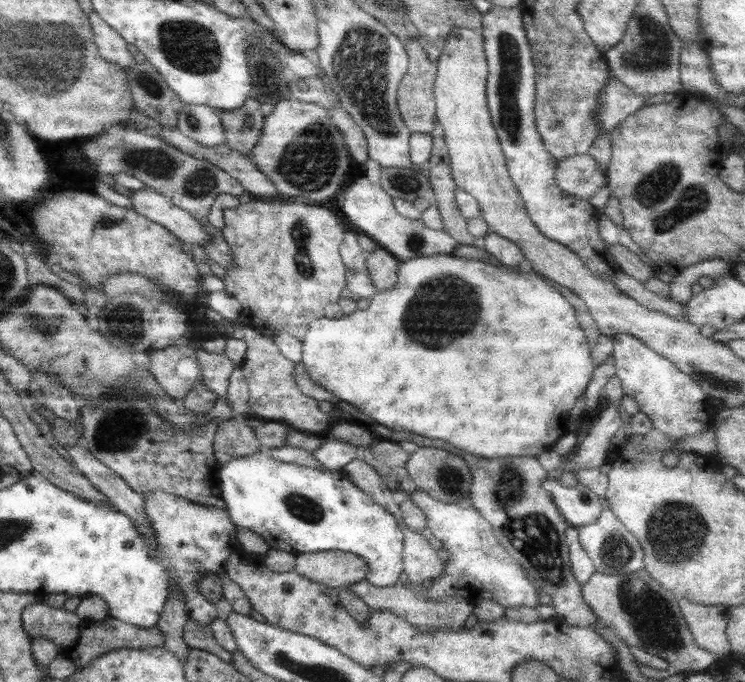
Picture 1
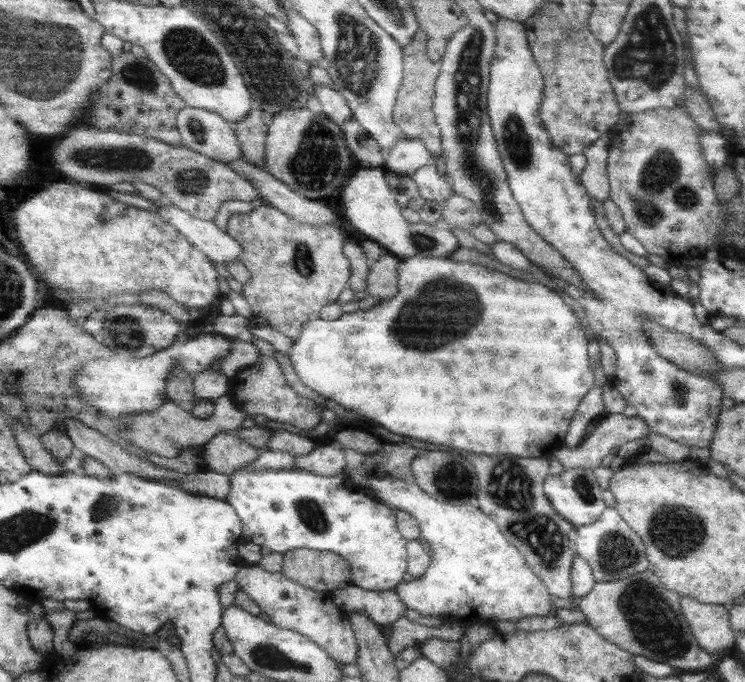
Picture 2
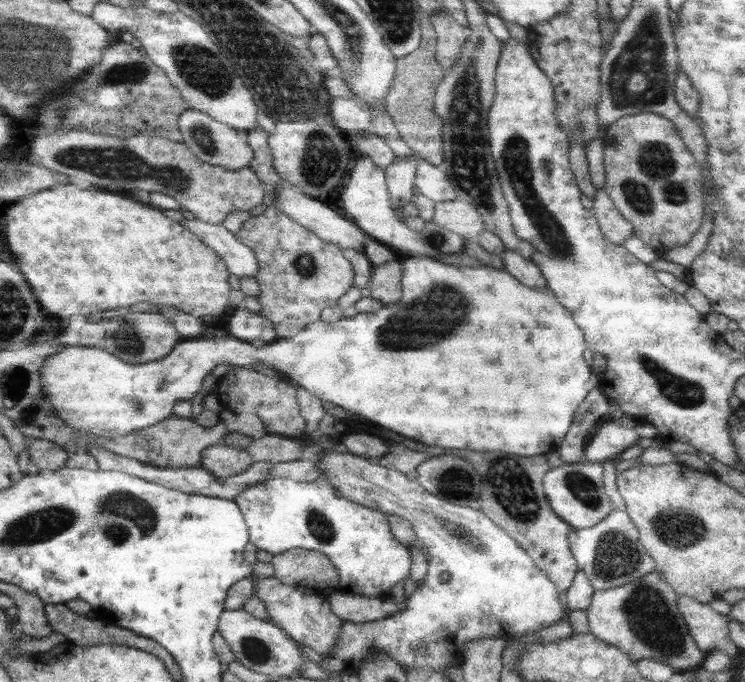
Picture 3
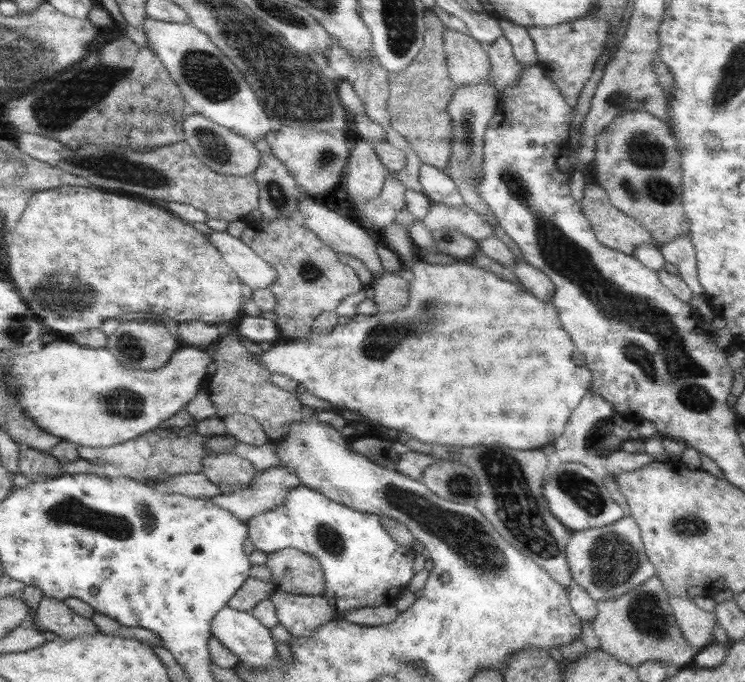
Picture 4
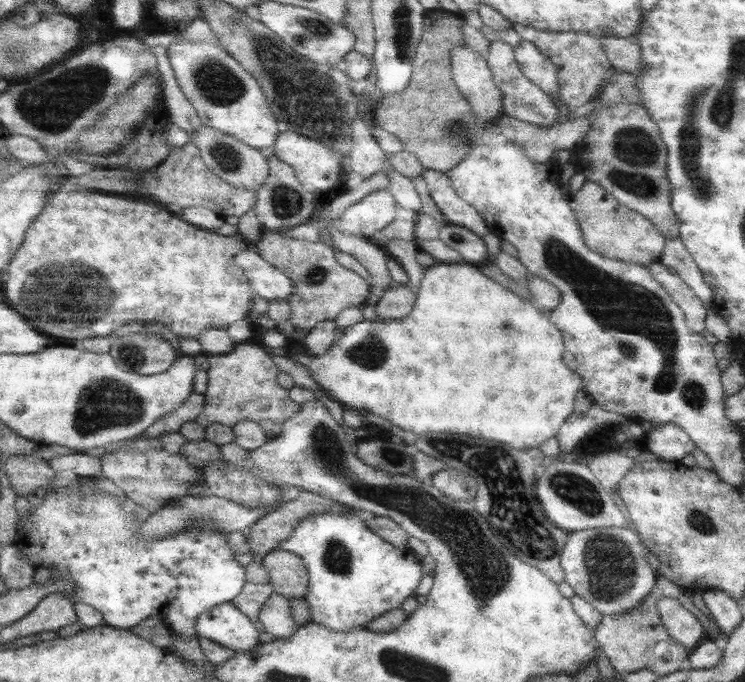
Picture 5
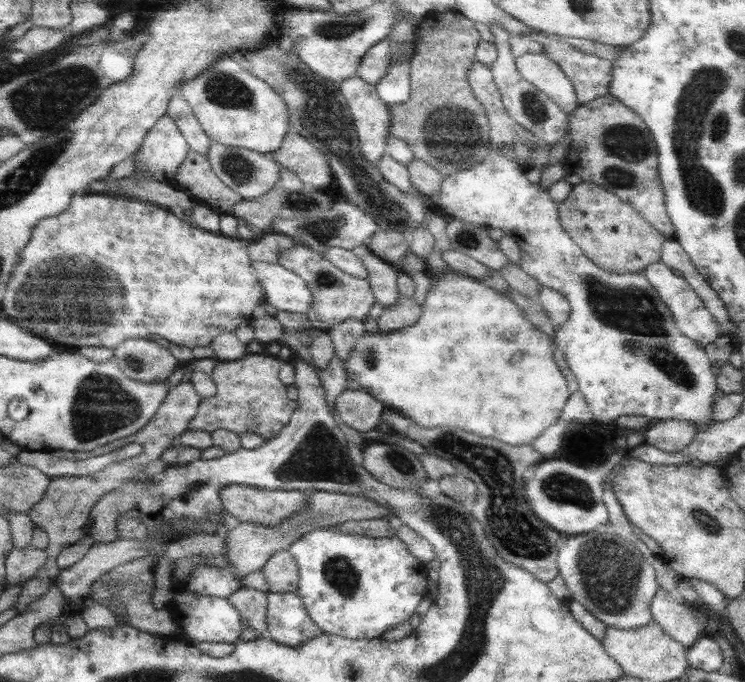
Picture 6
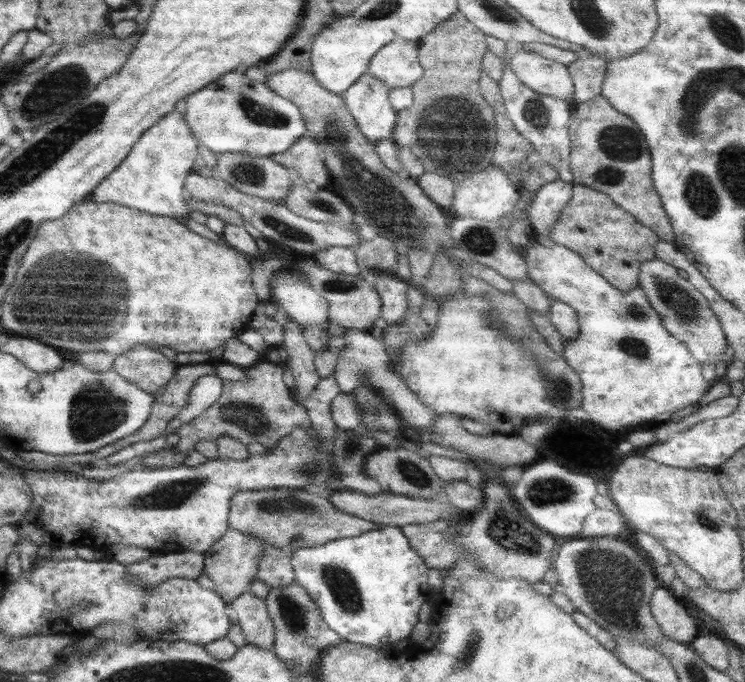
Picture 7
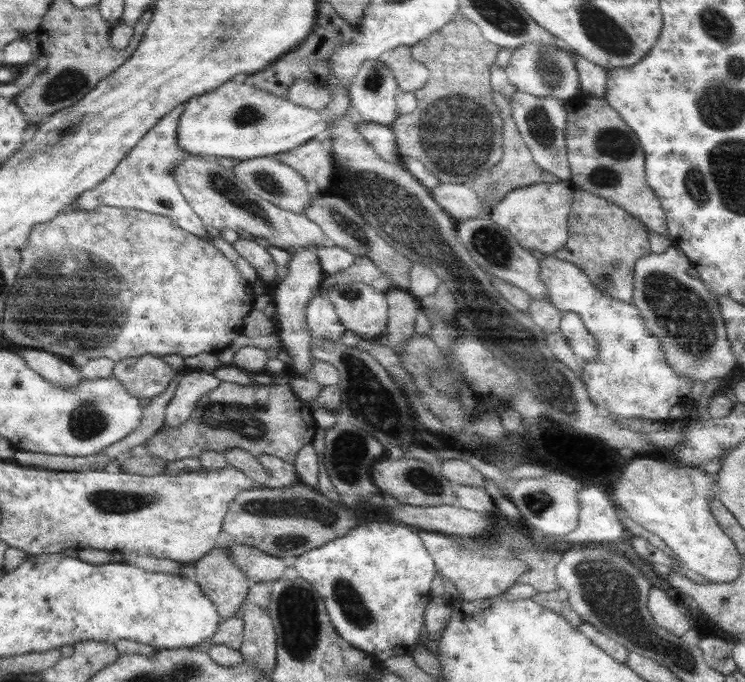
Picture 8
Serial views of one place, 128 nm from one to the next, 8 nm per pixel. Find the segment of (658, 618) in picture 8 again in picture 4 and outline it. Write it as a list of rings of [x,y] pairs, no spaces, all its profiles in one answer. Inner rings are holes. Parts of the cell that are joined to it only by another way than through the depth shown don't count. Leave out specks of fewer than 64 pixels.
[[[670,595],[669,603],[680,631],[696,653],[714,642],[713,631],[717,623],[714,612],[704,611],[687,597]]]

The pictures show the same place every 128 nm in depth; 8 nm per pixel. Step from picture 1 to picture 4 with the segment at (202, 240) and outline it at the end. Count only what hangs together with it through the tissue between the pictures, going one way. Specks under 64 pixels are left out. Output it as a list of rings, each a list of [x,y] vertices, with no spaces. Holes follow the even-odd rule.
[[[213,230],[207,234],[208,240],[220,251],[229,267],[232,267],[242,284],[253,290],[268,290],[278,280],[277,270],[256,254],[240,237],[233,237],[228,231]]]

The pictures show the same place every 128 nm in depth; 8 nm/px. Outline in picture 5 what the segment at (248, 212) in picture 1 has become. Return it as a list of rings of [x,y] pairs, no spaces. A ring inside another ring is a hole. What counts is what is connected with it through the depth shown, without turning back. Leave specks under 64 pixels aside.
[[[261,229],[261,236],[259,240],[250,241],[250,247],[266,261],[277,267],[284,274],[288,275],[290,281],[296,284],[294,296],[291,296],[287,303],[291,308],[291,315],[289,321],[297,326],[300,336],[305,337],[309,331],[321,323],[323,320],[334,320],[335,316],[343,311],[345,308],[362,308],[366,306],[366,298],[372,295],[369,284],[366,283],[361,276],[353,270],[344,268],[335,257],[335,248],[325,245],[322,241],[312,242],[308,240],[294,239],[288,237],[284,231],[286,229]]]

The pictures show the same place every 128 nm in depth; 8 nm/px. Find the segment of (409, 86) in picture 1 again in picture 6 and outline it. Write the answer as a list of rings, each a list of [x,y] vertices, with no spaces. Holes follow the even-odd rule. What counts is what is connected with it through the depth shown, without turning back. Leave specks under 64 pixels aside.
[[[455,8],[426,15],[414,31],[409,64],[410,98],[402,104],[388,106],[391,116],[389,134],[402,139],[415,158],[443,176],[450,176],[476,166],[490,152],[491,134],[485,108],[476,100],[467,81],[481,37],[475,22]],[[444,132],[448,132],[448,136]]]

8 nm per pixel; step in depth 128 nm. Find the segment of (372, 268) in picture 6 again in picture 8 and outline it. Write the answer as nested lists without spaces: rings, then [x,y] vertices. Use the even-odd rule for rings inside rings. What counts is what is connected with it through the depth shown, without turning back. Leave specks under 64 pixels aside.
[[[394,287],[385,297],[388,303],[386,338],[389,340],[390,347],[399,351],[415,333],[418,300],[407,291]]]

